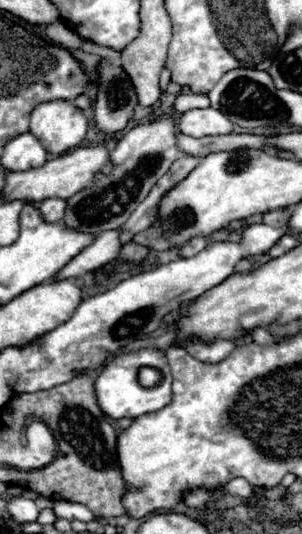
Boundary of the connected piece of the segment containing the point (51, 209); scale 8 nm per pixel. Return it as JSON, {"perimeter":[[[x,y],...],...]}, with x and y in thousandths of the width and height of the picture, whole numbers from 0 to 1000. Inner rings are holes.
{"perimeter":[[[156,371],[156,375],[136,378],[129,393],[142,397],[149,412],[202,412],[209,401],[215,401],[215,386],[222,382],[202,371]]]}

